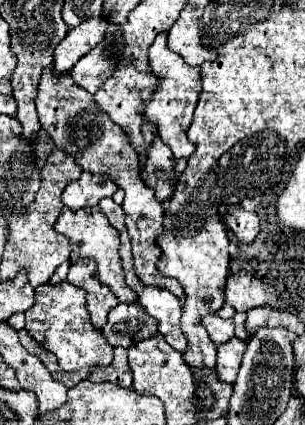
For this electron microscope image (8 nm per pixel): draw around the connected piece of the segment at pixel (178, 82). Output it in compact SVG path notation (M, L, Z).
M162 31L160 37L156 37L156 43L152 43L148 57L150 57L150 69L154 75L160 77L160 83L146 105L146 115L148 115L148 119L152 119L158 125L158 133L160 133L162 141L172 149L172 161L188 159L196 147L194 143L188 141L186 133L192 123L192 113L194 113L198 95L202 91L200 71L194 69L192 65L184 63L184 59L180 59L180 55L176 55L174 51L168 49L168 31Z

